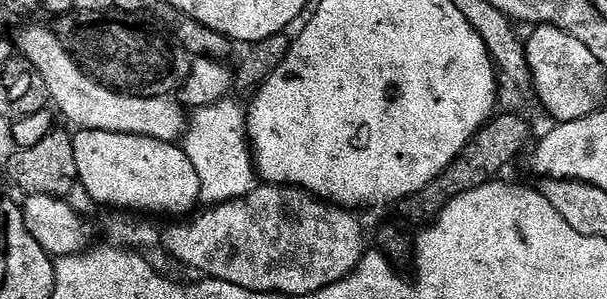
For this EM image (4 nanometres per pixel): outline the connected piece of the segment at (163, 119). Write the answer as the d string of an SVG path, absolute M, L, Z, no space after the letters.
M50 26L25 28L19 35L19 43L17 39L17 51L22 58L33 61L37 73L41 73L45 80L50 102L62 118L64 115L69 122L76 123L76 128L84 131L144 135L166 143L179 143L187 133L189 115L178 98L165 95L123 95L119 91L111 91L101 86L64 49L58 35Z

